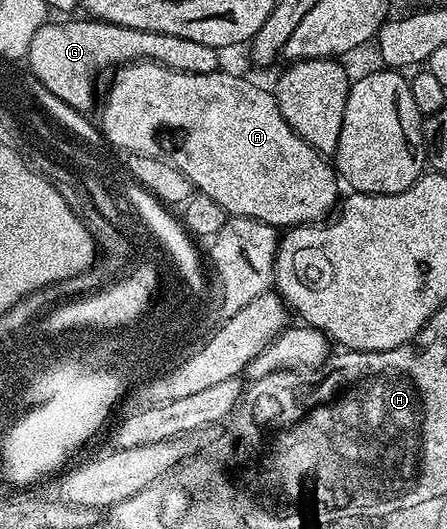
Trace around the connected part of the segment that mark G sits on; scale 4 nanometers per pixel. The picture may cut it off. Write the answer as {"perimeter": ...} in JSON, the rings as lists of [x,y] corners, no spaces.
{"perimeter":[[[94,18],[82,19],[67,20],[64,24],[51,24],[52,22],[42,24],[37,34],[33,34],[33,40],[29,42],[25,64],[31,75],[44,84],[53,95],[63,99],[69,106],[84,114],[90,113],[90,108],[95,104],[95,79],[106,68],[114,69],[116,66],[132,62],[154,62],[163,64],[167,68],[175,68],[178,72],[209,74],[220,71],[220,53],[213,46],[205,46],[205,42],[193,42],[190,38],[177,38],[173,34],[157,34],[149,30],[122,28],[116,24],[105,24],[102,20]]]}

